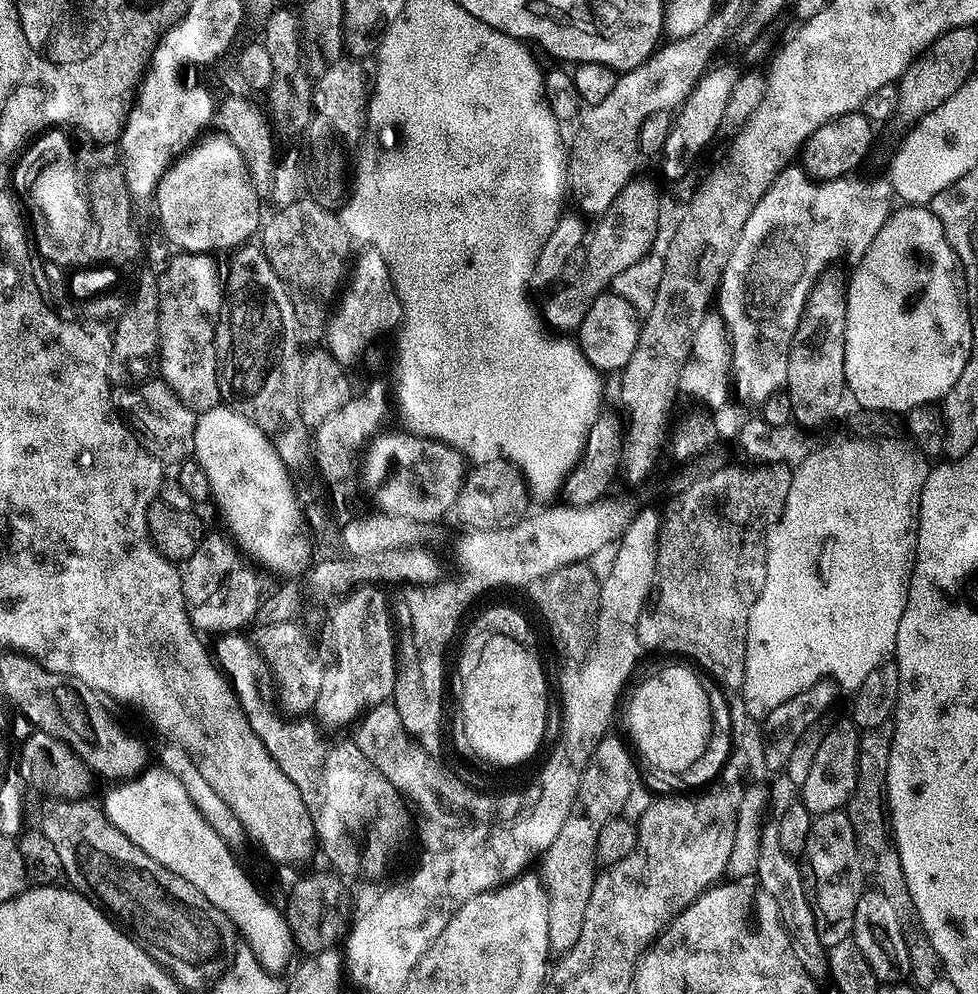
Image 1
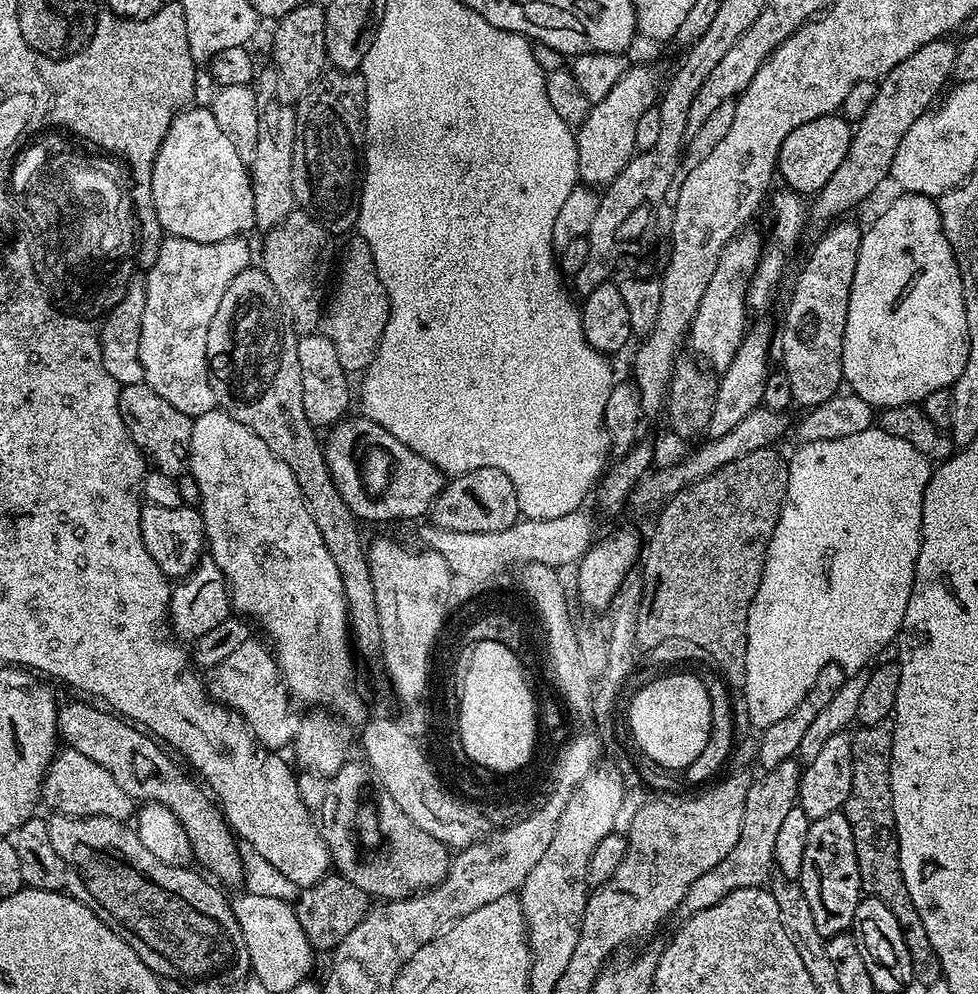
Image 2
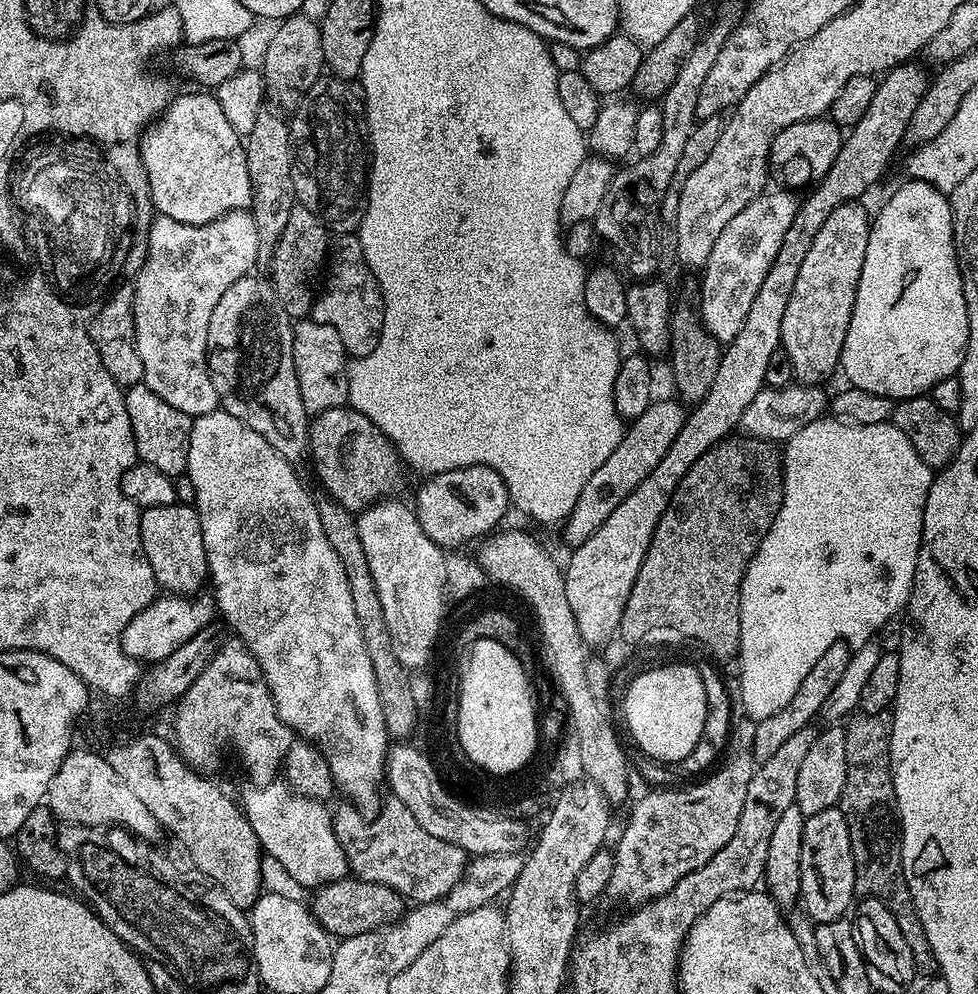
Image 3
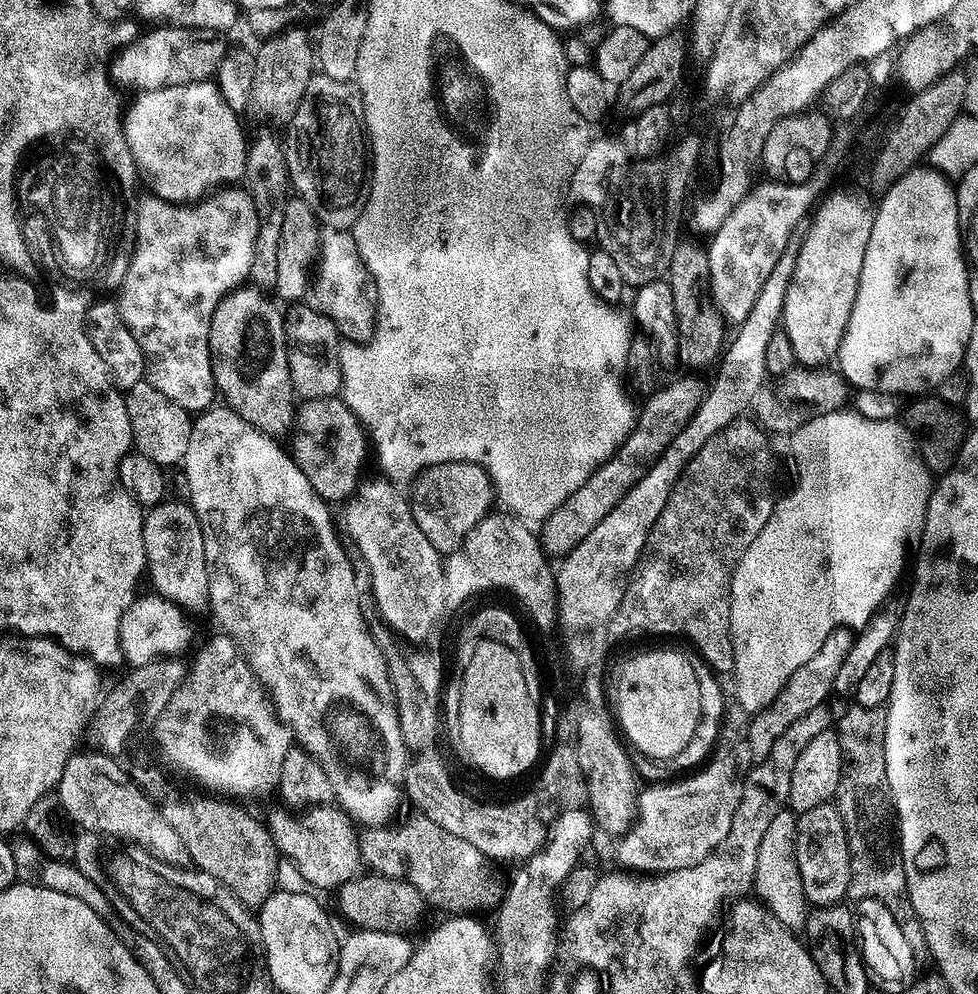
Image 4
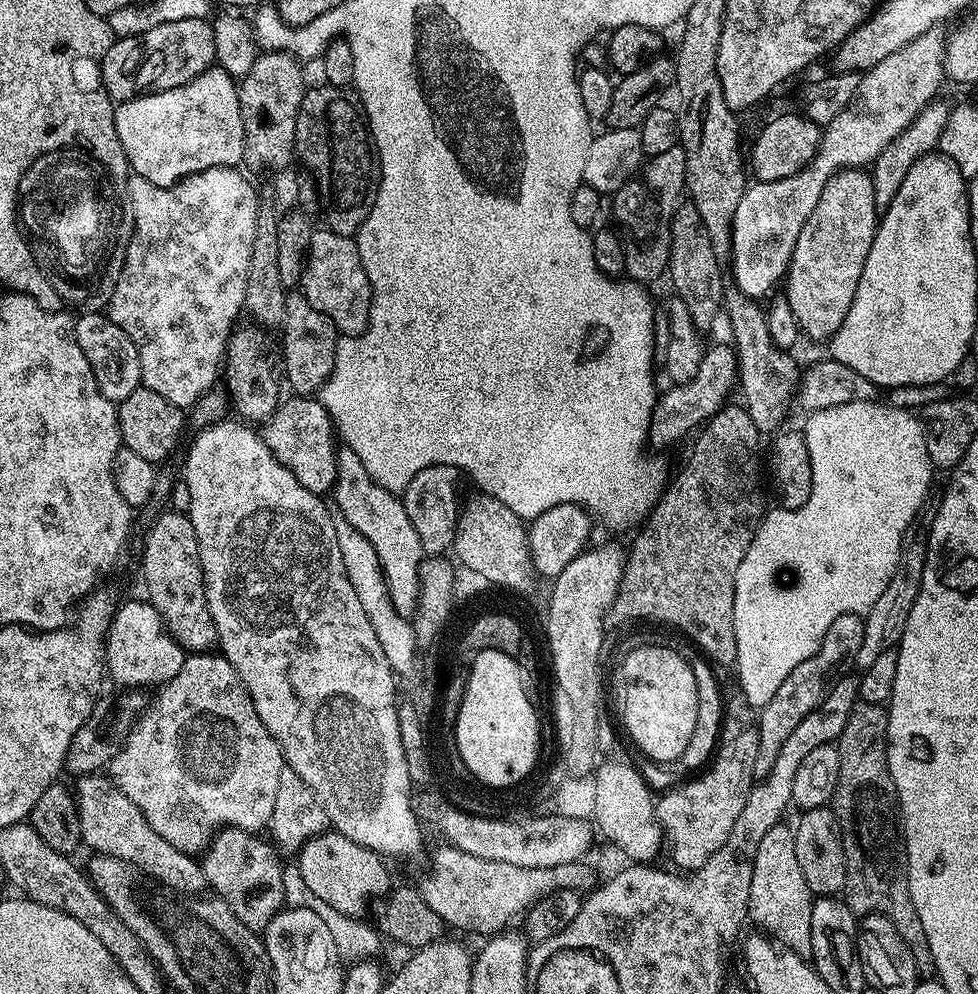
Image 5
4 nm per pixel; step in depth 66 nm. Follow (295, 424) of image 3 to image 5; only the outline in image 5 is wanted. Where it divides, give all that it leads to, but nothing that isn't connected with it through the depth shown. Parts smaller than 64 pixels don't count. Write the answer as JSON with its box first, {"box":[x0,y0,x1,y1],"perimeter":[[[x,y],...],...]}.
{"box":[222,322,282,422],"perimeter":[[[255,322],[247,323],[233,327],[228,338],[226,355],[222,361],[222,384],[224,380],[223,387],[226,389],[231,407],[235,411],[237,408],[245,421],[263,422],[274,415],[281,403],[282,380],[278,375],[278,356],[277,353],[276,356],[272,353],[272,340],[268,337],[271,335],[261,325]]]}

